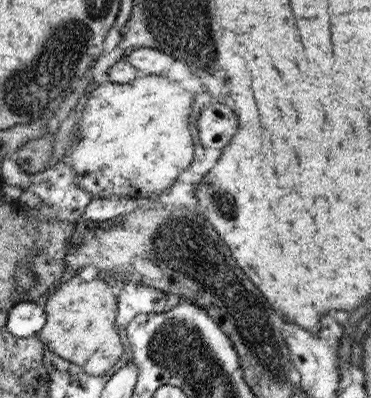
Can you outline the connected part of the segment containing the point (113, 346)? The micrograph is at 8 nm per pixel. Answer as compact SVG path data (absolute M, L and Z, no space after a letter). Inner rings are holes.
M78 275L58 284L54 288L54 294L48 296L44 306L46 323L43 328L34 336L35 342L44 345L49 352L70 361L70 363L81 365L90 375L99 376L114 366L120 357L124 355L124 346L120 333L115 329L117 318L117 297L110 285L102 279L96 278L93 281L84 281Z

